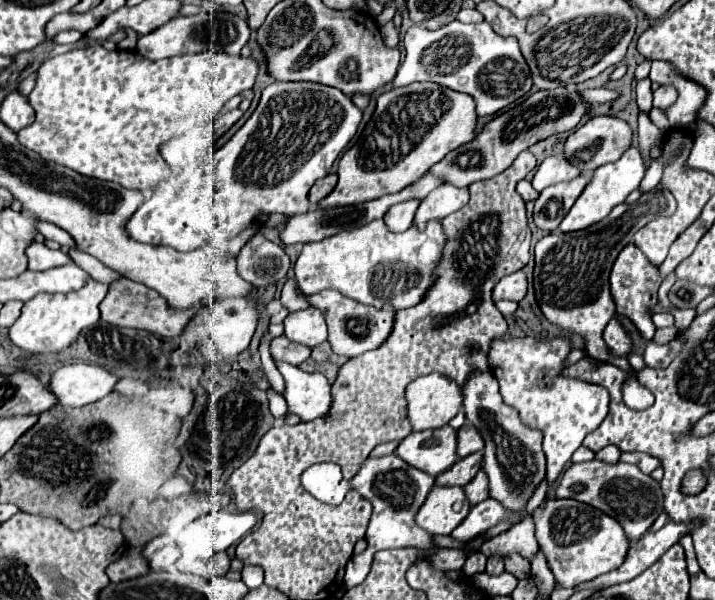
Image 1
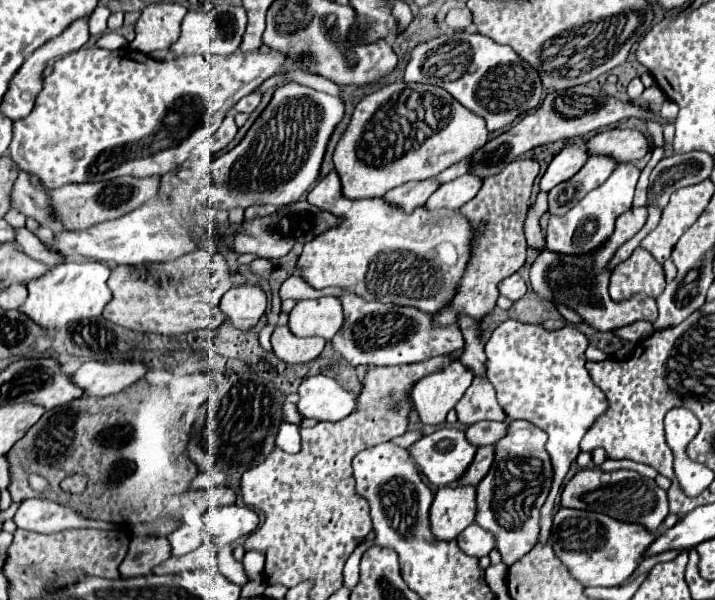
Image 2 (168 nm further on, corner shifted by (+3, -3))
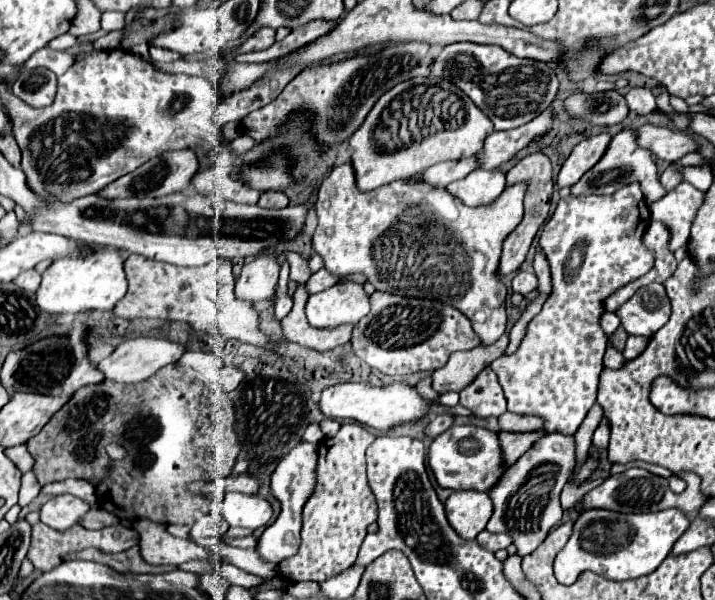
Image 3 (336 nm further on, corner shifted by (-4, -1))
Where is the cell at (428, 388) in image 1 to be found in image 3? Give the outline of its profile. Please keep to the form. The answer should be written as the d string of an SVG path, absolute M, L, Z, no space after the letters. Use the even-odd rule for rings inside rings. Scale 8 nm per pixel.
M504 333L494 345L478 345L470 351L454 353L442 369L432 373L434 391L448 393L448 391L464 389L482 369L486 369L496 357L504 353L508 343L510 343L508 333Z

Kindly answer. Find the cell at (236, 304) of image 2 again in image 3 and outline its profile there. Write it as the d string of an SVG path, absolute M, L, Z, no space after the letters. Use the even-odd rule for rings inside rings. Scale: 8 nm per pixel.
M260 253L258 257L244 263L240 277L236 279L236 293L240 299L252 303L268 301L276 293L280 263L274 253Z

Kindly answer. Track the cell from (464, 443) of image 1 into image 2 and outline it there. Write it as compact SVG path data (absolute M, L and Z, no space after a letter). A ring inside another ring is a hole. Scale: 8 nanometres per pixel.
M479 421L471 427L467 427L465 435L469 443L475 443L475 447L481 445L493 445L497 439L501 439L505 435L507 425L505 423L497 423L497 421Z

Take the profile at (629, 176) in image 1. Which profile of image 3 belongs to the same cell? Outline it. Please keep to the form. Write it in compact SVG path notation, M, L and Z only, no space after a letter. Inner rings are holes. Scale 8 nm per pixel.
M636 183L622 187L620 191L616 191L616 193L612 193L612 195L586 195L586 197L574 197L574 195L570 195L570 197L558 201L558 207L556 207L554 215L552 215L550 221L544 225L544 229L542 229L542 233L540 233L540 239L538 239L538 247L542 249L542 253L546 253L546 261L548 261L548 265L550 265L550 273L552 273L552 293L550 293L550 297L546 299L542 311L530 321L528 333L526 333L524 341L520 343L518 351L516 351L514 355L502 355L502 357L498 357L498 359L494 361L494 365L490 365L492 371L498 375L498 383L500 383L502 391L504 391L506 401L508 401L508 411L520 413L520 415L536 415L536 417L542 417L546 431L554 431L554 433L562 433L562 435L574 435L574 433L576 433L576 429L580 427L582 419L586 417L586 413L590 411L590 407L596 403L598 379L600 379L600 371L604 369L602 357L604 357L606 341L608 341L606 333L604 333L602 327L600 327L600 317L602 317L604 311L606 311L606 309L604 309L604 301L606 301L606 297L610 297L610 293L616 293L622 285L628 285L630 281L634 281L634 279L646 275L646 273L652 269L652 265L654 265L654 253L652 253L648 247L644 247L644 243L642 243L642 235L644 235L644 231L646 231L646 227L648 227L648 221L650 221L650 211L648 211L648 205L646 205L646 201L644 201L644 197L642 197L642 191L640 191L640 187L638 187Z

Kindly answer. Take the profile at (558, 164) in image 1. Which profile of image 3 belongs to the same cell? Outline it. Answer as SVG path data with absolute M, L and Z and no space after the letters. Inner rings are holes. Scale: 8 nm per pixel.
M600 133L578 143L558 173L558 185L566 187L578 183L580 177L602 159L610 141L612 141L610 133Z

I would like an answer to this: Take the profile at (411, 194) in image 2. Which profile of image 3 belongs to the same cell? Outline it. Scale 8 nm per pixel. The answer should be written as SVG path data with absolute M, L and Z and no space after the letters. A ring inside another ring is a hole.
M470 157L470 159L458 159L458 161L442 161L438 165L432 165L428 171L424 171L422 179L426 183L430 183L430 185L446 187L452 181L464 179L474 169L478 169L478 165L474 165L474 157Z

